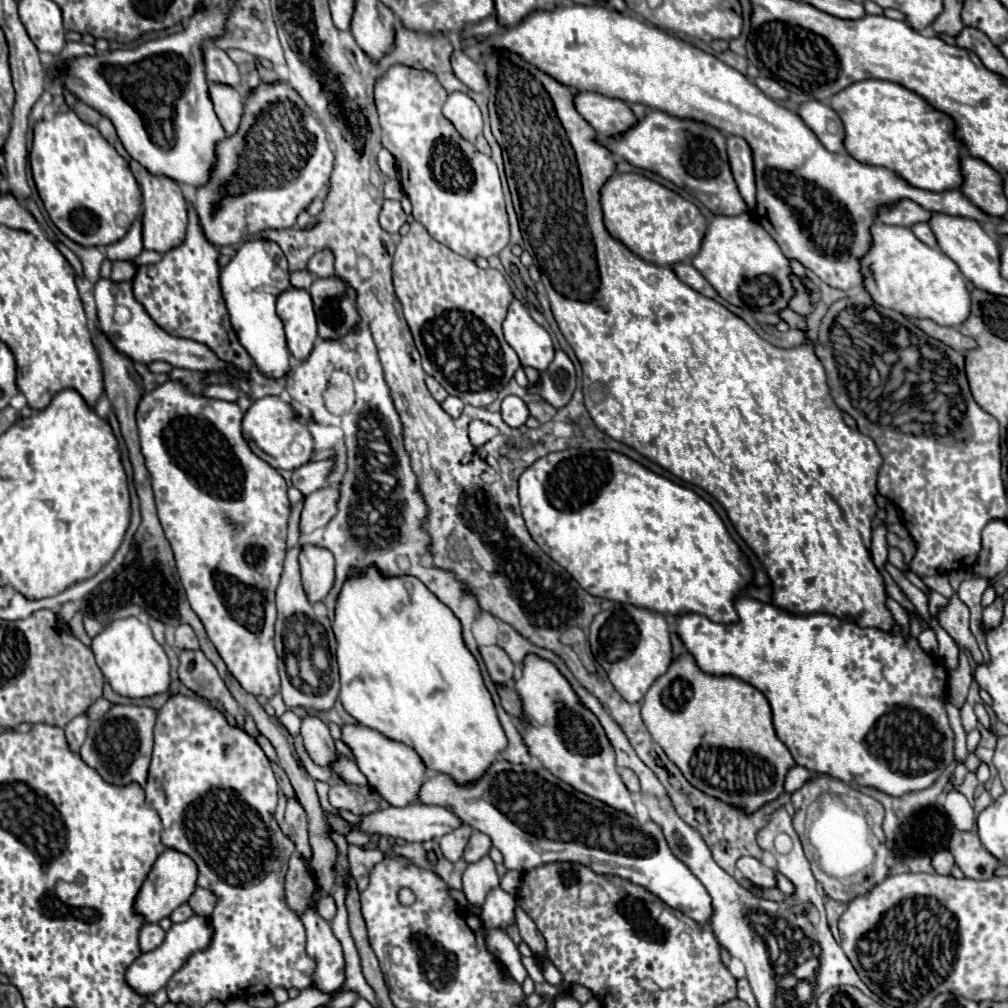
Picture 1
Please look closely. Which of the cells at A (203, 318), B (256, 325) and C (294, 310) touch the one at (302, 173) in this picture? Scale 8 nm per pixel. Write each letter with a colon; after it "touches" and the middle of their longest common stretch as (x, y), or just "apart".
A: touches (200, 226)
B: touches (246, 238)
C: apart

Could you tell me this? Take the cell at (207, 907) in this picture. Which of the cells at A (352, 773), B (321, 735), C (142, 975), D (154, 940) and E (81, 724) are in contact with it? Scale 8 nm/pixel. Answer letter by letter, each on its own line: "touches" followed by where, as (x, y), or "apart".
A: apart
B: apart
C: touches (201, 915)
D: apart
E: apart

